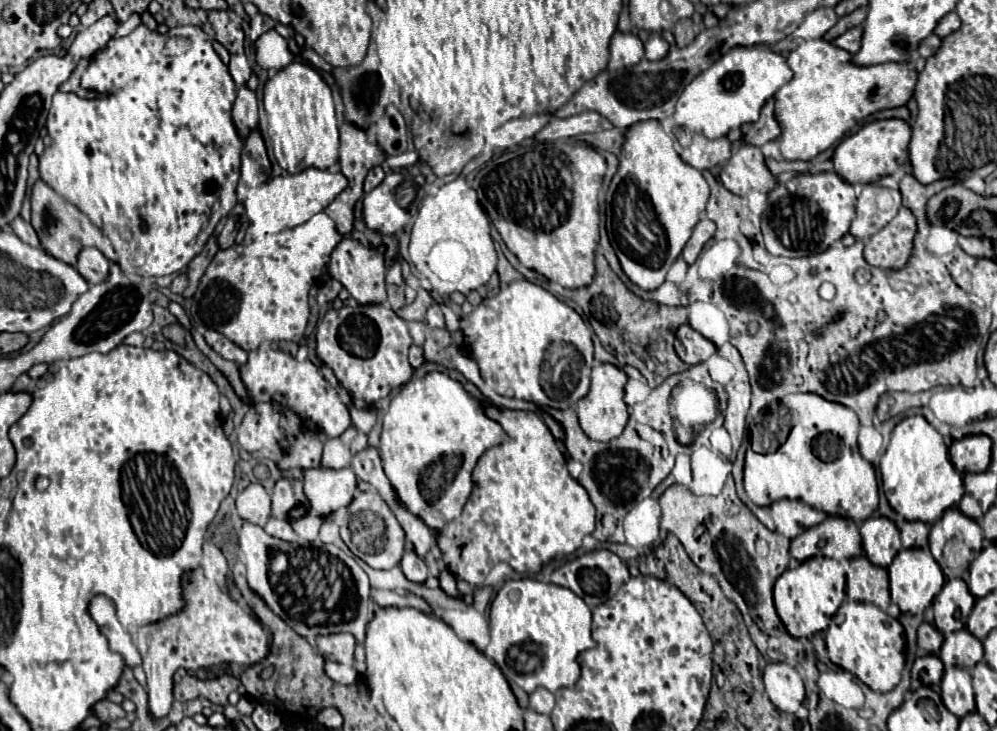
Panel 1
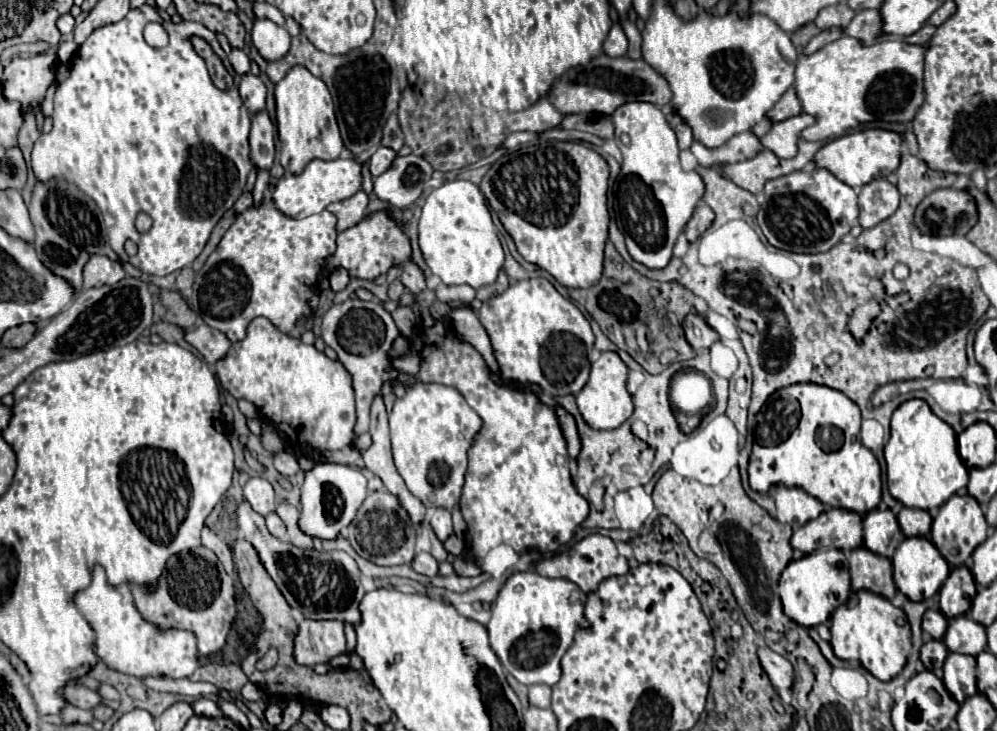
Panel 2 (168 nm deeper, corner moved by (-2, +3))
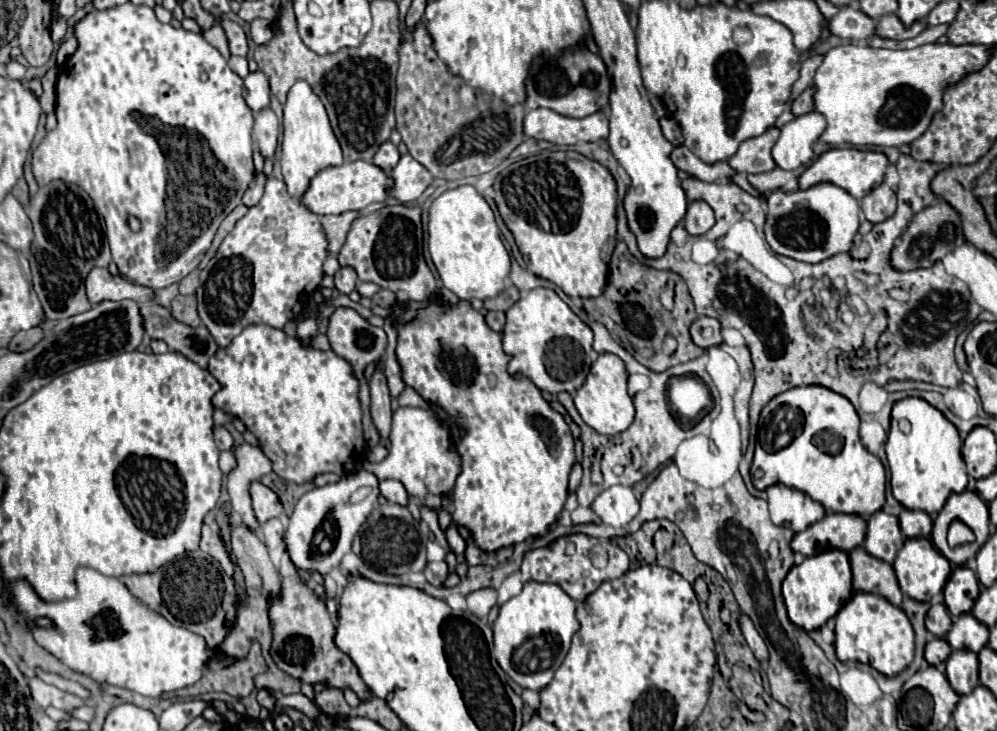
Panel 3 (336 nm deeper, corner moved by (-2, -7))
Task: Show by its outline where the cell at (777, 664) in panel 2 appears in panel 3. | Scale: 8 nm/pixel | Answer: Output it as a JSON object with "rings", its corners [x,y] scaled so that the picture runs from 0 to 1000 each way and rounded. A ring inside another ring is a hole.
{"rings":[[[743,837],[743,843],[741,843],[741,856],[743,856],[743,865],[745,865],[745,870],[747,870],[751,886],[755,889],[757,900],[763,903],[763,906],[767,906],[767,903],[769,903],[769,884],[767,884],[765,873],[761,870],[761,865],[757,862],[753,845],[751,845],[749,840],[745,840],[745,837]]]}

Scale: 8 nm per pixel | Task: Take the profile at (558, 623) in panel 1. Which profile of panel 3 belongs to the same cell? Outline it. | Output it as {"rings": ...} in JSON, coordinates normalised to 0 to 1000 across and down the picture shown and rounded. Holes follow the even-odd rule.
{"rings":[[[529,796],[521,815],[501,832],[501,843],[494,854],[494,897],[523,941],[541,947],[555,930],[557,917],[567,903],[579,859],[577,824],[559,799]]]}

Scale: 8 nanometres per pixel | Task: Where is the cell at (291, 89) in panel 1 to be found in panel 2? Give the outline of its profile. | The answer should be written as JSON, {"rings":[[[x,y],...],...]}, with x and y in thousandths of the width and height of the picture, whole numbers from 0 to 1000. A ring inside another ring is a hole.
{"rings":[[[294,90],[286,107],[276,115],[276,140],[278,140],[278,204],[281,224],[286,238],[300,238],[306,224],[312,219],[336,219],[340,216],[340,208],[344,202],[334,137],[332,129],[322,112],[322,107],[314,104],[306,90]]]}

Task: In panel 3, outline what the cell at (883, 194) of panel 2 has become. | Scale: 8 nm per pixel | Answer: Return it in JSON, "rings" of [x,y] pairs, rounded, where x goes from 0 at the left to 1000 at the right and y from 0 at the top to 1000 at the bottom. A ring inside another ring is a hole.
{"rings":[[[888,249],[884,252],[884,257],[874,260],[864,276],[866,276],[864,285],[866,285],[870,301],[876,304],[876,306],[886,304],[886,301],[890,301],[892,295],[896,295],[898,285],[900,285],[898,263],[896,263]]]}

